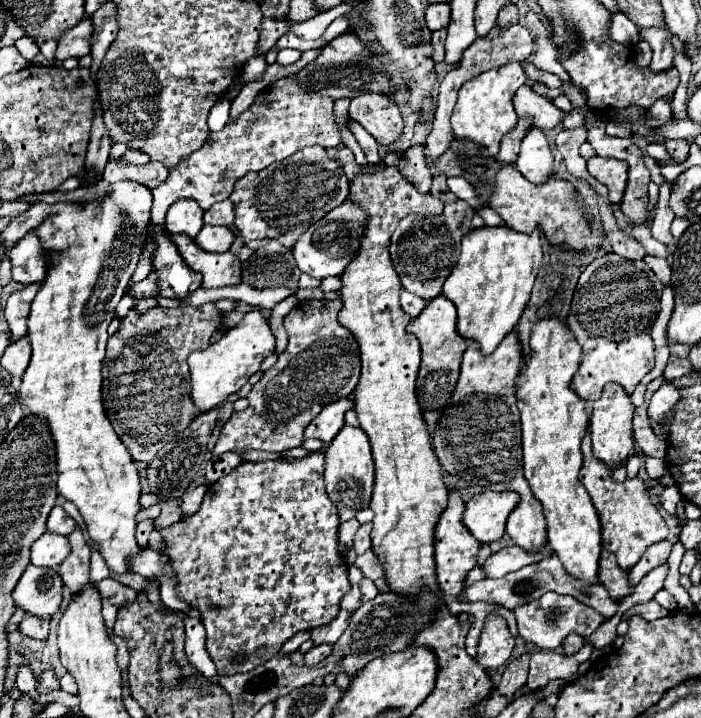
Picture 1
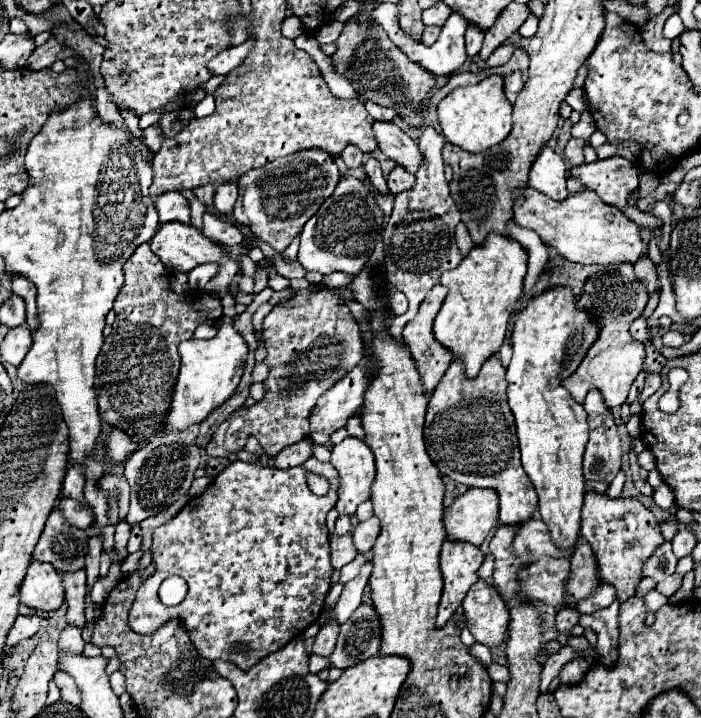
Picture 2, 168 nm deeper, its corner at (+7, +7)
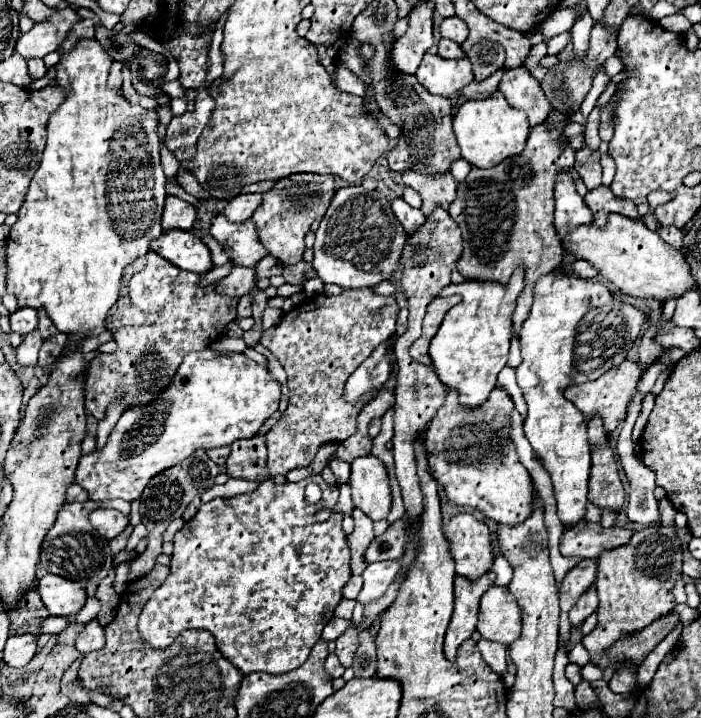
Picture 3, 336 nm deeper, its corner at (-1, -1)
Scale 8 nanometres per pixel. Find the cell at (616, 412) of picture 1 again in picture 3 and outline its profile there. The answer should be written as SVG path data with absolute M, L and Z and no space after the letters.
M600 417L588 421L588 443L592 451L592 469L588 479L588 501L600 509L618 513L624 505L624 485L618 475L614 449L602 429Z

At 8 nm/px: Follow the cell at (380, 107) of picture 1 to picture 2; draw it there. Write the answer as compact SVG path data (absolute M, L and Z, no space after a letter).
M374 121L372 131L380 151L388 159L406 167L410 173L416 173L416 165L420 165L418 145L400 127L396 127L392 121Z

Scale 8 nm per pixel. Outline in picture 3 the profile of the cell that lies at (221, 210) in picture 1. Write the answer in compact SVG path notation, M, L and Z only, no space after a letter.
M246 193L246 195L238 195L234 199L230 199L228 209L224 209L222 213L232 221L232 223L240 223L252 217L252 213L256 211L256 207L262 203L262 193Z

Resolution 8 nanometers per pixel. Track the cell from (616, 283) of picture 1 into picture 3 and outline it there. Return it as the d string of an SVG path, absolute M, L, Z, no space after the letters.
M626 359L622 365L618 365L616 369L610 369L608 373L604 373L604 377L600 377L596 381L582 383L582 385L570 385L564 395L566 395L568 401L572 401L584 413L584 417L600 415L602 421L604 421L604 431L610 435L624 421L628 401L632 399L638 381L640 381L640 367L638 367L638 363Z

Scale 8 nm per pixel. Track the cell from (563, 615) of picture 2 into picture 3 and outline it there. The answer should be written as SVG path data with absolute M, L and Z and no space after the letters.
M590 585L588 591L582 593L578 603L570 611L570 621L572 625L580 625L588 615L592 615L598 609L598 595L596 595L596 585Z

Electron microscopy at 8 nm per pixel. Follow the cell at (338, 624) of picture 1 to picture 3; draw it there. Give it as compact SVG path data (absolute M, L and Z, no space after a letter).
M380 561L380 563L372 563L366 567L366 571L362 573L364 577L364 587L360 591L358 601L360 603L368 603L368 601L376 601L378 597L384 595L384 591L388 589L388 585L396 579L400 571L400 563L394 561Z

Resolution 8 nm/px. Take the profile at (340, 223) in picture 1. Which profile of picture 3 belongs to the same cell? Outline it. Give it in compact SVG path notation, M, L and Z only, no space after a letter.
M362 185L340 187L336 191L336 197L332 197L328 211L316 231L312 265L324 283L336 283L342 289L374 287L382 281L392 279L392 275L400 269L400 253L402 253L406 241L408 241L408 233L396 221L392 207L390 207L390 201L380 191L366 191Z

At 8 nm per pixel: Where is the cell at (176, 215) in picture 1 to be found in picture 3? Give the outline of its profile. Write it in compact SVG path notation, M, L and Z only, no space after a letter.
M168 195L166 205L164 205L164 215L162 215L162 227L164 229L184 229L190 231L192 223L196 219L196 207Z

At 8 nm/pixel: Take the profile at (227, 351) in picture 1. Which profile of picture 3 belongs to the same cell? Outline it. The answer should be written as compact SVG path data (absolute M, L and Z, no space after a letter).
M210 347L204 351L188 353L180 363L170 385L152 403L126 409L118 419L116 427L110 431L104 449L80 457L74 481L88 491L88 497L92 501L102 503L116 497L124 501L134 501L142 495L144 487L150 483L154 475L182 463L196 449L214 449L232 445L238 439L256 437L262 423L274 411L278 411L278 401L280 401L280 383L274 381L266 367L254 363L242 353L224 353L222 357L218 357L218 353Z

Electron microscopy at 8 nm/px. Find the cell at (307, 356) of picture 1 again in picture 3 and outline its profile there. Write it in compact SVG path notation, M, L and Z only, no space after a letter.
M344 289L336 297L314 295L304 299L304 303L286 313L278 325L264 331L260 341L284 365L290 389L288 409L282 413L280 421L266 435L268 471L272 477L286 475L296 467L306 467L324 443L342 443L356 433L356 419L362 407L368 405L376 395L364 395L358 397L354 403L348 403L344 399L344 383L352 375L352 369L356 369L356 365L360 365L372 355L372 349L376 349L376 345L380 345L382 341L386 341L396 333L398 311L400 307L394 297L376 295L372 289Z

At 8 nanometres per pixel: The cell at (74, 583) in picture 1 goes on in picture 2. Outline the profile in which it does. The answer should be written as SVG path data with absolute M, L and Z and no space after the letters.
M78 569L76 573L60 573L66 605L68 605L68 623L84 627L84 597L86 597L86 571Z

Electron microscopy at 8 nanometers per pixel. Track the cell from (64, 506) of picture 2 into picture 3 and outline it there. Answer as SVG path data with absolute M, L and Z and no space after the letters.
M96 509L90 513L90 521L96 525L100 535L114 539L130 525L130 515L124 515L116 509Z

